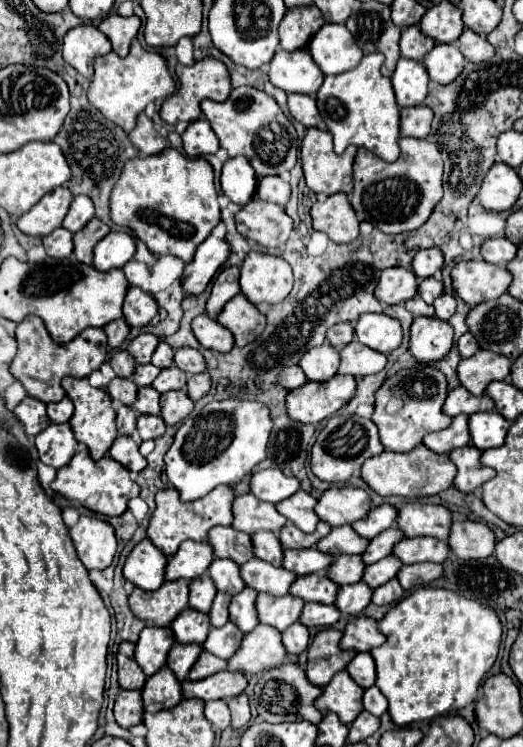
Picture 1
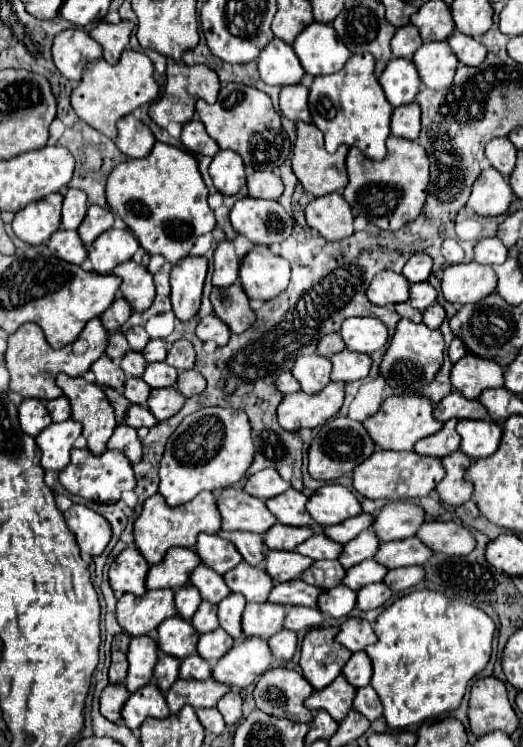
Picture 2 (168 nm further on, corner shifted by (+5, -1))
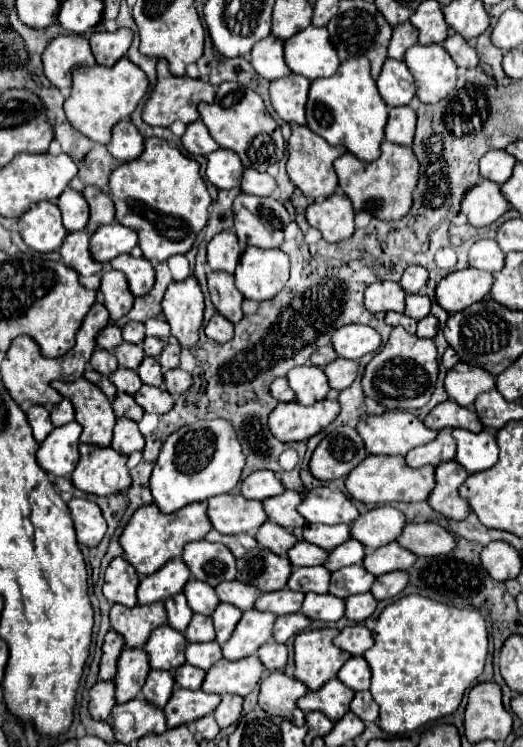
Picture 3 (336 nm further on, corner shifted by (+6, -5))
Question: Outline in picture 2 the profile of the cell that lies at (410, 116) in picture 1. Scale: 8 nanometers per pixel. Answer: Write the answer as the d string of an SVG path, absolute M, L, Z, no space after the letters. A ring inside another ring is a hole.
M416 102L398 106L392 112L392 134L416 140L420 134L420 106Z

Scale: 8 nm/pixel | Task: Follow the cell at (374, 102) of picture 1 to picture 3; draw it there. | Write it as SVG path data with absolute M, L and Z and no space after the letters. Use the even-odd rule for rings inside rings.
M353 58L341 62L335 76L313 80L307 100L307 126L325 138L331 146L343 144L351 154L363 162L373 162L379 156L379 146L385 138L387 106L377 92L375 80L369 72L369 60Z

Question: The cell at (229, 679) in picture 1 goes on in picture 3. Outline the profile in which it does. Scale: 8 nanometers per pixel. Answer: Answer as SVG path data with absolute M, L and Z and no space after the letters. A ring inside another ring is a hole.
M175 688L173 696L169 698L167 706L163 708L167 726L177 728L181 724L191 724L205 714L211 714L221 696L219 694L205 694L203 690L185 690L185 688Z

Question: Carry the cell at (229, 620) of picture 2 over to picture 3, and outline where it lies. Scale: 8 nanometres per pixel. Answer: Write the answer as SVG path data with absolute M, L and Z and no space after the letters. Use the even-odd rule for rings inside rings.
M219 604L217 606L211 620L215 624L215 640L219 644L225 644L225 640L229 640L229 636L233 634L239 618L241 618L241 610L233 608L233 604Z

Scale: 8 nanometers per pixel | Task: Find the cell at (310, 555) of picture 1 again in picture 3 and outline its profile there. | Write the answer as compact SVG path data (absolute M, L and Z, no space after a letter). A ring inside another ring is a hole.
M255 546L237 560L235 580L255 586L259 592L275 592L287 586L291 564L287 558Z

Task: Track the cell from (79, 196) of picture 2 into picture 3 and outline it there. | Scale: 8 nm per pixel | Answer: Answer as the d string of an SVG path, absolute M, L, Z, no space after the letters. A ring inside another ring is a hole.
M67 188L59 196L57 206L63 212L63 224L65 224L65 228L69 232L83 230L87 226L87 222L89 222L89 206L87 206L81 192L77 192L73 188Z

